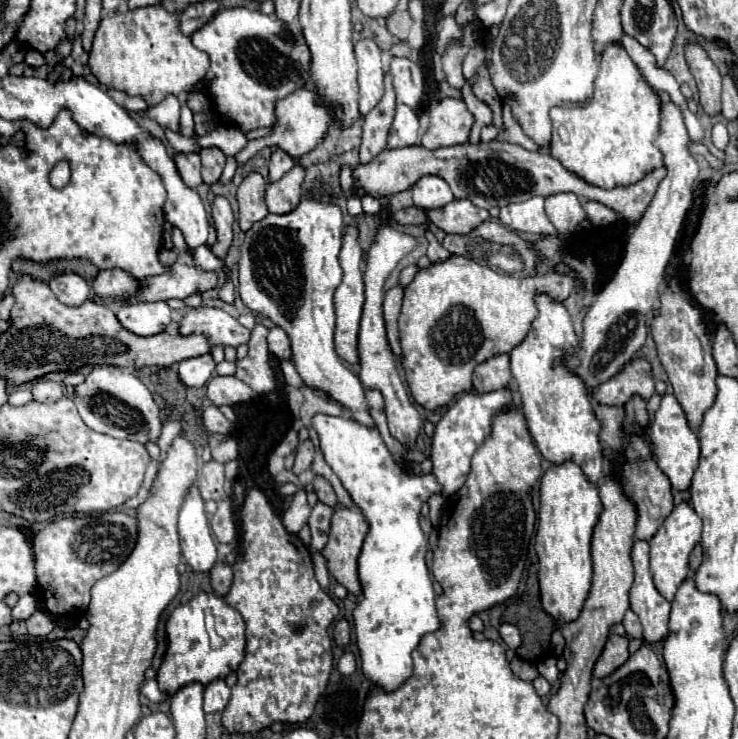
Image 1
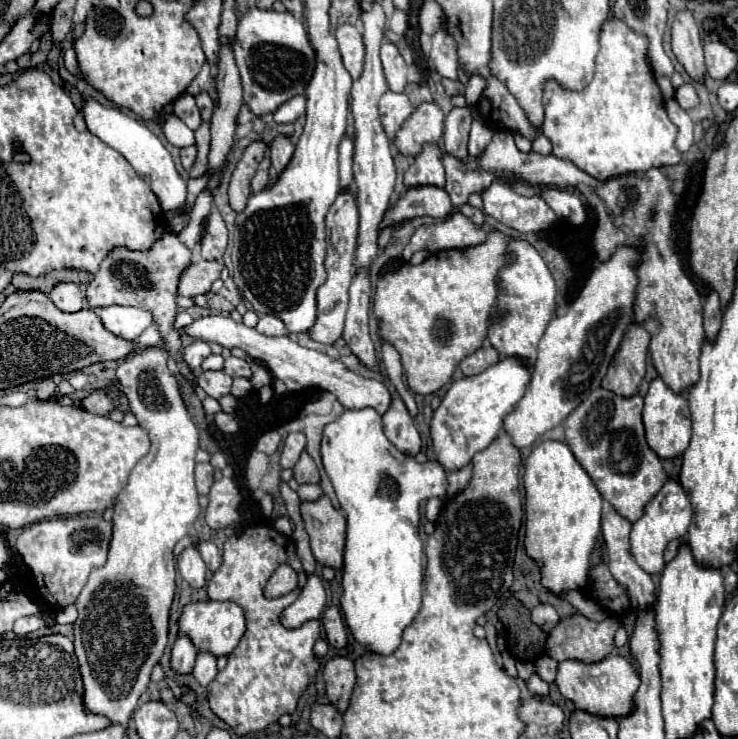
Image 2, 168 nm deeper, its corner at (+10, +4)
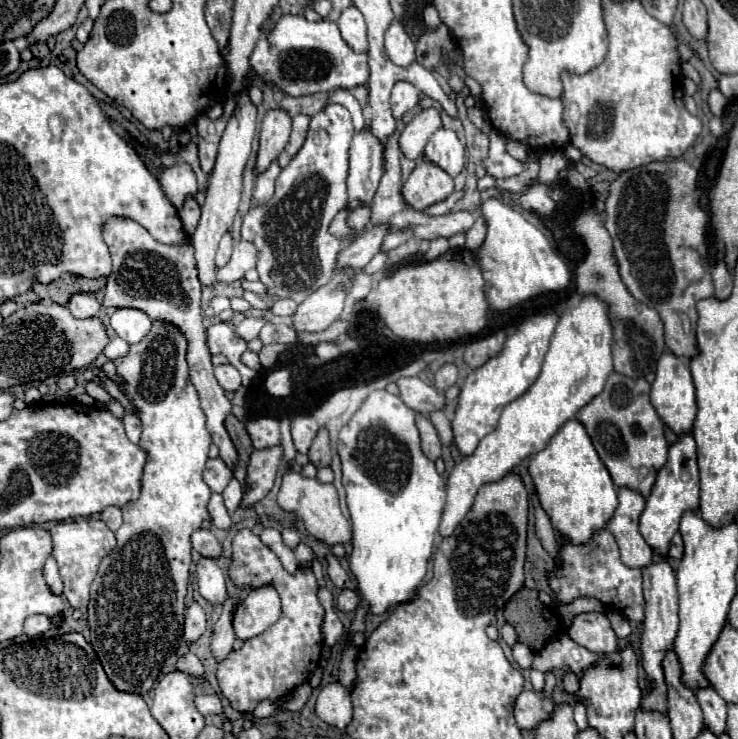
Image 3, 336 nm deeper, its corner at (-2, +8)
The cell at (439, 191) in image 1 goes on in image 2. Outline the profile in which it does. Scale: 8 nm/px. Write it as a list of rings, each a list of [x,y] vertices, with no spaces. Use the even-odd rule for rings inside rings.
[[[424,145],[422,153],[416,157],[416,161],[410,165],[410,169],[404,175],[404,185],[408,187],[444,187],[444,167],[440,163],[442,151],[438,145]]]

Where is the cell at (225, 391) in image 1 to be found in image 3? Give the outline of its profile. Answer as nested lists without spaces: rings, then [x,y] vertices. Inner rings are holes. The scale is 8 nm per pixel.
[[[230,363],[214,367],[214,375],[216,375],[216,381],[220,383],[220,387],[224,391],[236,391],[240,387],[240,373]]]

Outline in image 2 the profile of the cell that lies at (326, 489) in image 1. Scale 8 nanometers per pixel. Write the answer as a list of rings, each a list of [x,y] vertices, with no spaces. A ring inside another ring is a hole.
[[[304,451],[302,457],[298,459],[298,463],[294,465],[294,479],[302,485],[302,483],[318,483],[320,481],[320,475],[318,475],[318,469],[312,461],[312,457]]]

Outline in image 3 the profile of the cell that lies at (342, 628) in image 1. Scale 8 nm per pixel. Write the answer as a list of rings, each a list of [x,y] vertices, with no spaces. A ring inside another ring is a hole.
[[[342,589],[342,593],[338,595],[338,601],[336,601],[336,607],[344,613],[350,613],[350,611],[356,611],[358,603],[360,603],[360,593],[358,591]]]

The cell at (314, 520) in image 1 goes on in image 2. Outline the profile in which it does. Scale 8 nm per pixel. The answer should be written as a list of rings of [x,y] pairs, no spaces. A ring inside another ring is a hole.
[[[300,485],[298,495],[302,501],[316,501],[322,495],[322,489],[318,485]]]

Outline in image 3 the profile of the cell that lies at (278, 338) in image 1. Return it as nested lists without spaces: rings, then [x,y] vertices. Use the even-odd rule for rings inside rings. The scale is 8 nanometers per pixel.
[[[276,299],[270,311],[272,311],[274,315],[290,317],[290,315],[296,311],[296,301],[294,301],[294,299]]]

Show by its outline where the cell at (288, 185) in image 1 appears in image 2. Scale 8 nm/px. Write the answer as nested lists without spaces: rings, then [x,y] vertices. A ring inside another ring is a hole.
[[[278,137],[274,139],[272,147],[270,147],[270,159],[272,159],[272,167],[270,167],[270,181],[276,181],[280,177],[280,173],[284,171],[284,167],[290,163],[294,155],[294,145],[290,143],[290,139],[286,137]]]

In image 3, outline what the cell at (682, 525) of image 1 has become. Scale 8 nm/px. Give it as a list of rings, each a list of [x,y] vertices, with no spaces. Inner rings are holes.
[[[688,431],[688,433],[680,433],[676,443],[672,443],[668,447],[668,461],[658,471],[656,483],[654,483],[654,487],[646,499],[646,507],[640,515],[640,533],[654,551],[658,551],[662,555],[668,553],[670,539],[678,531],[682,513],[686,509],[698,509],[698,503],[700,503],[698,491],[700,491],[700,479],[698,479],[698,465],[696,465],[696,443],[694,443],[692,433]]]

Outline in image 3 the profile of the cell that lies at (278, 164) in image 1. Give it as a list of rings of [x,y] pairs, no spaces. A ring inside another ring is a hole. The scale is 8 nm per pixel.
[[[276,161],[264,173],[258,173],[256,185],[252,191],[252,205],[264,205],[274,195],[274,181],[278,173],[280,173],[280,167]]]

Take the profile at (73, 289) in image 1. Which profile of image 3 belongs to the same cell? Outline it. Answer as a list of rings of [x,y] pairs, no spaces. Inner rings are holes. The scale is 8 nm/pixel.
[[[78,293],[78,295],[74,295],[70,299],[68,309],[70,309],[70,313],[76,319],[88,319],[88,317],[96,317],[98,315],[100,305],[98,305],[98,301],[96,301],[94,295],[90,295],[90,293]]]

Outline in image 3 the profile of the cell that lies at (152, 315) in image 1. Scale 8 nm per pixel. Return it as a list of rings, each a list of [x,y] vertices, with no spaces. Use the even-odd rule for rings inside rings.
[[[116,309],[108,321],[112,331],[128,343],[138,343],[152,327],[152,319],[138,309]]]

